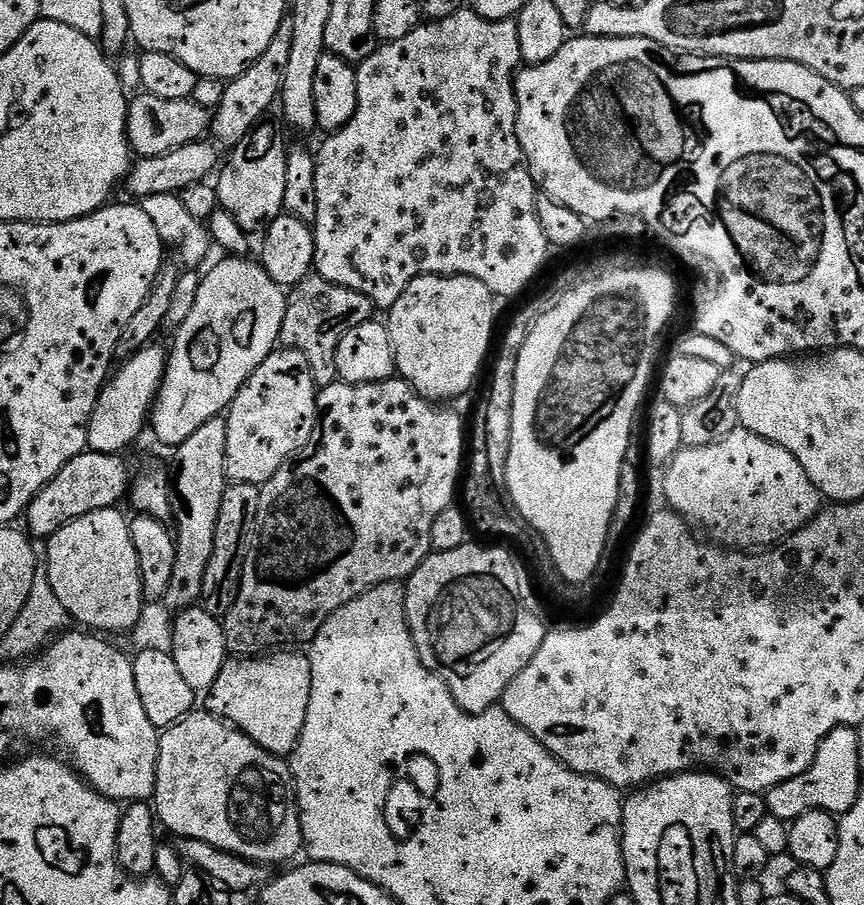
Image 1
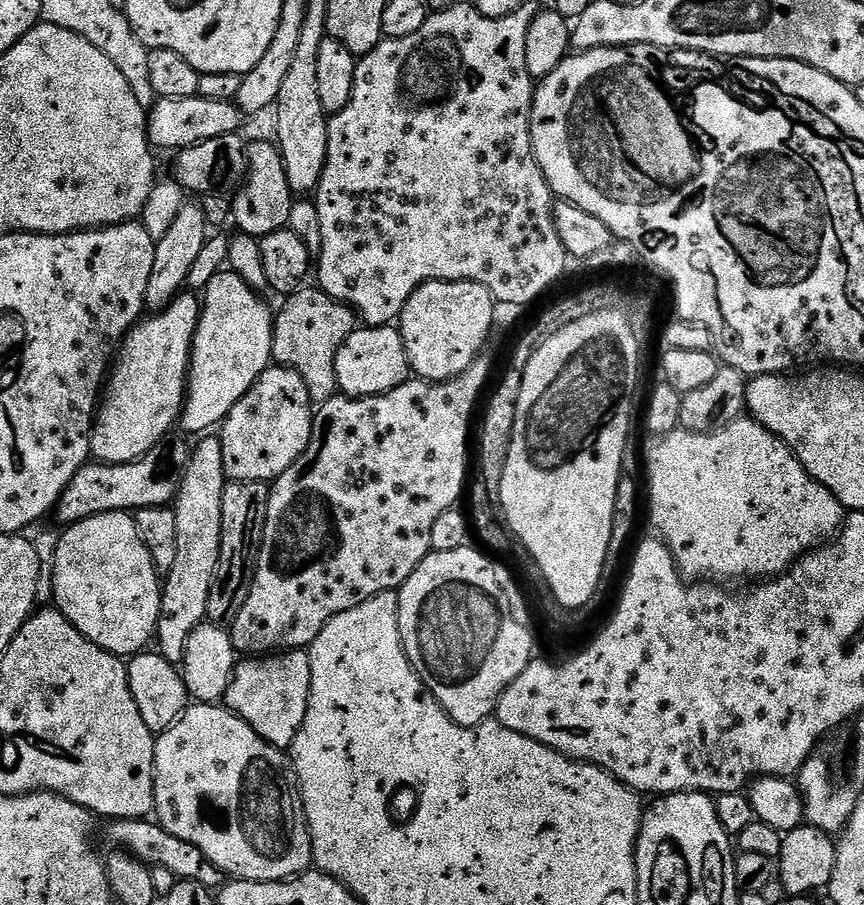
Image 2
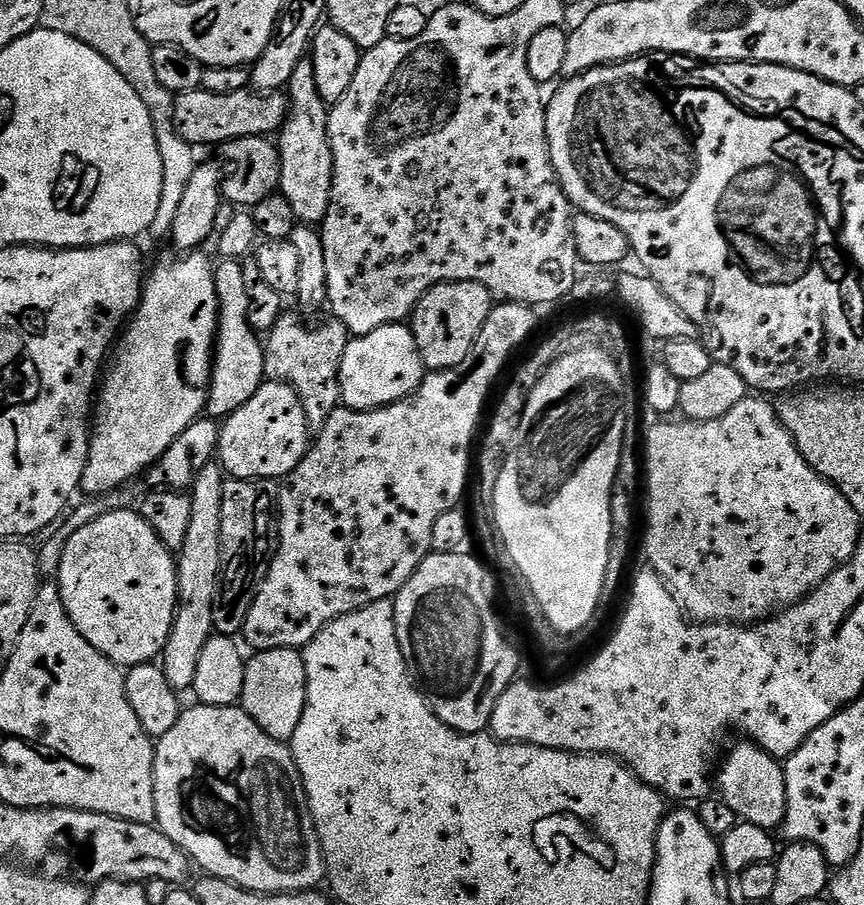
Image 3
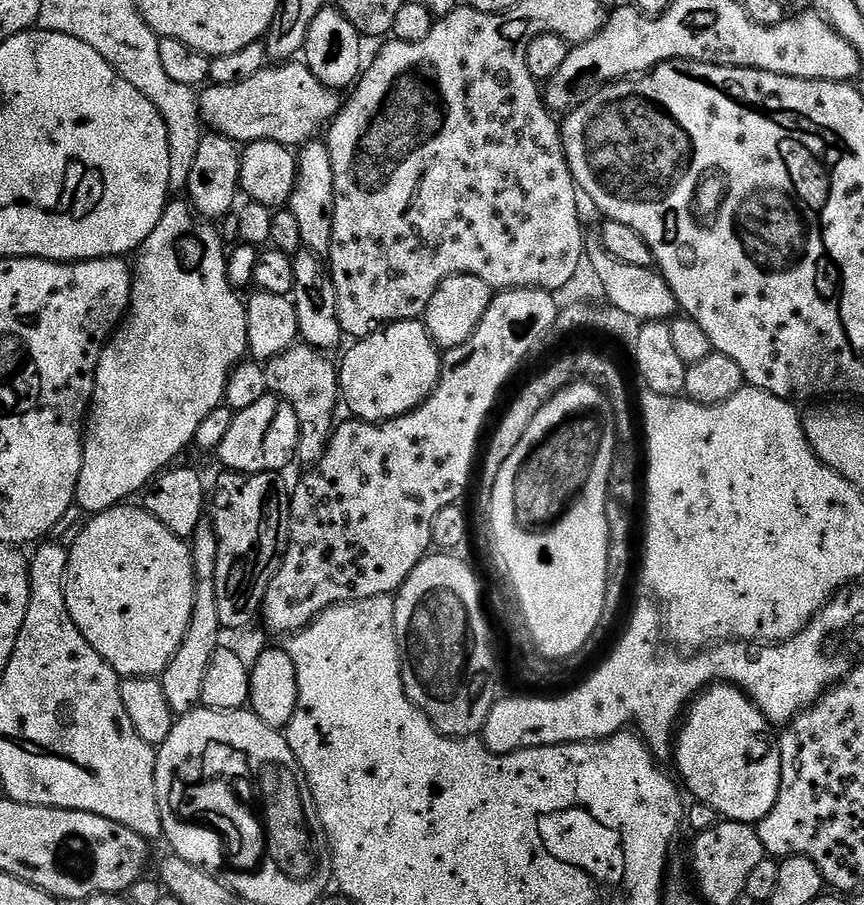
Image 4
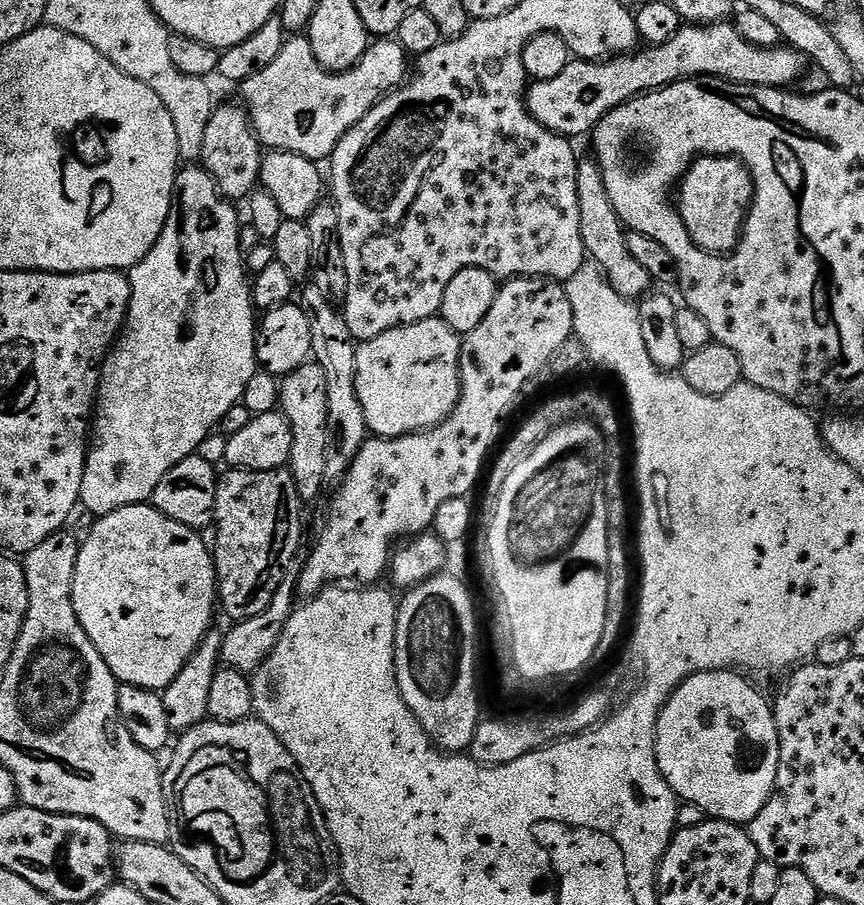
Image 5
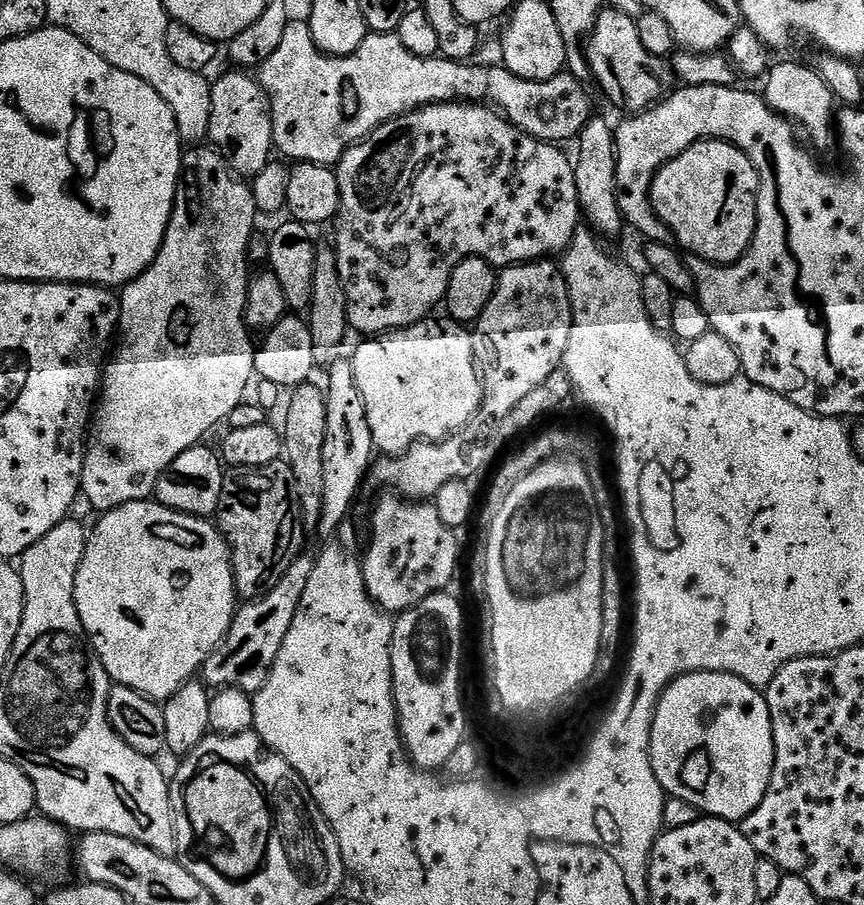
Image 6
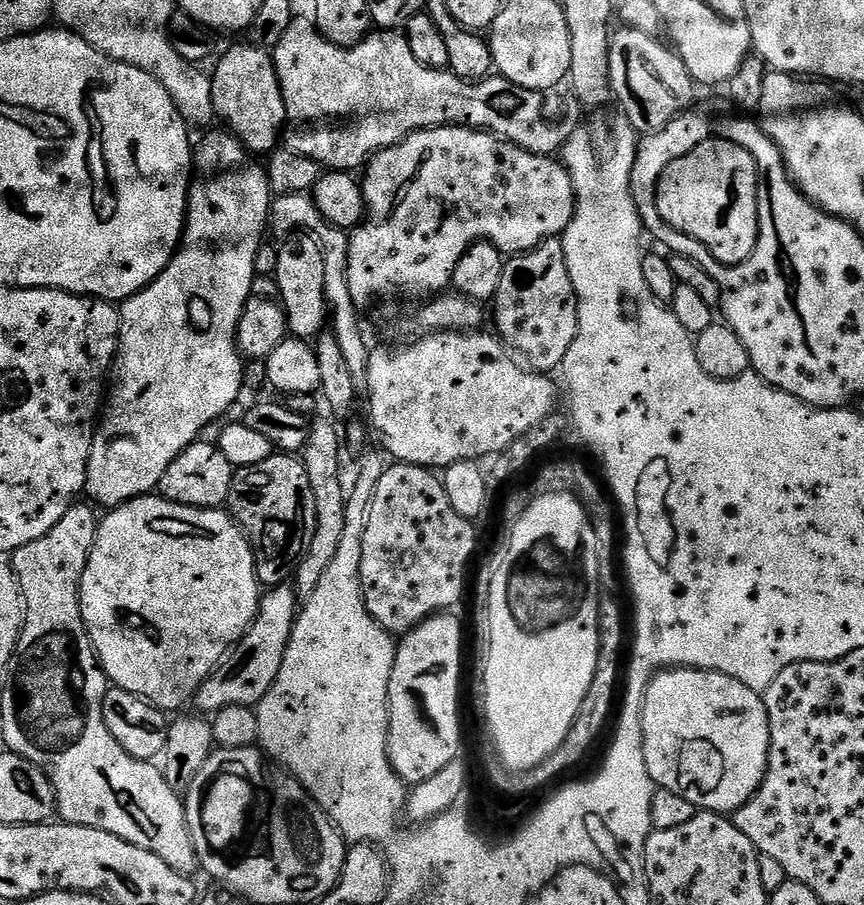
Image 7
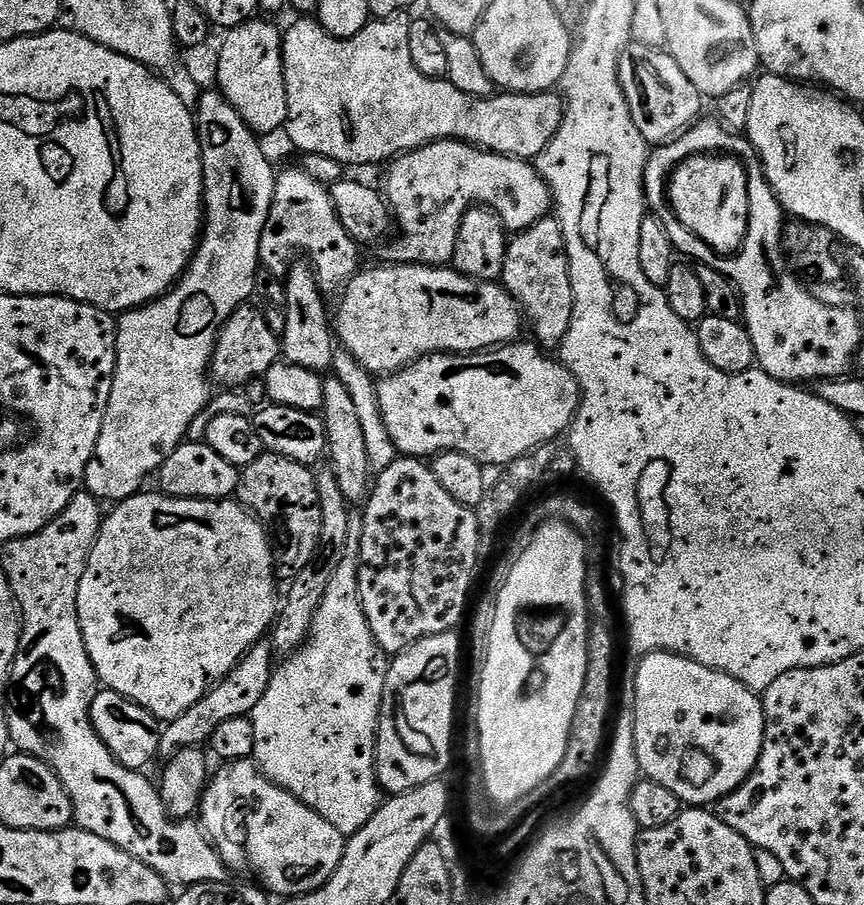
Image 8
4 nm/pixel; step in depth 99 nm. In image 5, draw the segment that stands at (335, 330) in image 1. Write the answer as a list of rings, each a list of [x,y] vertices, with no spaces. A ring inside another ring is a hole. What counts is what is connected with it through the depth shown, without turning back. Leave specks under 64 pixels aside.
[[[309,362],[288,373],[279,381],[279,386],[280,402],[278,408],[282,415],[287,418],[292,431],[292,449],[286,467],[294,478],[296,495],[300,497],[301,501],[316,500],[328,480],[326,474],[326,374],[322,374],[322,370],[315,362]]]

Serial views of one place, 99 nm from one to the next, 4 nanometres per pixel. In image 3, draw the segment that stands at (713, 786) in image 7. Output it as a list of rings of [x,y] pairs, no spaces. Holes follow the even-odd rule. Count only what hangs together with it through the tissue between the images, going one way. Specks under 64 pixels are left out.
[[[740,742],[732,753],[725,755],[718,772],[718,792],[745,824],[776,830],[784,823],[786,814],[786,778],[784,765],[751,742]]]

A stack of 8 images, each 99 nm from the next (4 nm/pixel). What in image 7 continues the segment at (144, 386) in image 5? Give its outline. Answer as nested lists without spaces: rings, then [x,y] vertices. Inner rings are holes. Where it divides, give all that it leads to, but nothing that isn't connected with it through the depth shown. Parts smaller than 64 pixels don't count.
[[[208,130],[194,148],[194,167],[192,170],[192,184],[188,188],[188,209],[184,219],[184,234],[180,238],[180,246],[176,253],[172,255],[172,261],[138,294],[134,294],[130,299],[123,301],[119,305],[120,314],[120,342],[116,345],[116,358],[110,373],[110,387],[106,392],[106,403],[102,408],[102,415],[98,420],[96,437],[90,450],[88,459],[88,483],[86,485],[87,495],[92,495],[91,499],[97,505],[105,504],[105,509],[117,508],[120,504],[125,504],[127,500],[137,500],[139,496],[147,496],[155,493],[160,486],[162,474],[166,474],[166,466],[178,458],[191,446],[201,439],[204,428],[208,428],[236,399],[240,396],[240,387],[244,384],[244,364],[245,357],[241,356],[240,349],[236,347],[236,331],[238,322],[244,313],[246,302],[254,294],[252,279],[256,276],[256,255],[260,252],[260,239],[264,236],[264,228],[269,227],[270,213],[272,210],[272,187],[268,185],[268,174],[263,167],[255,164],[253,153],[244,147],[243,142],[233,136],[227,130]]]

